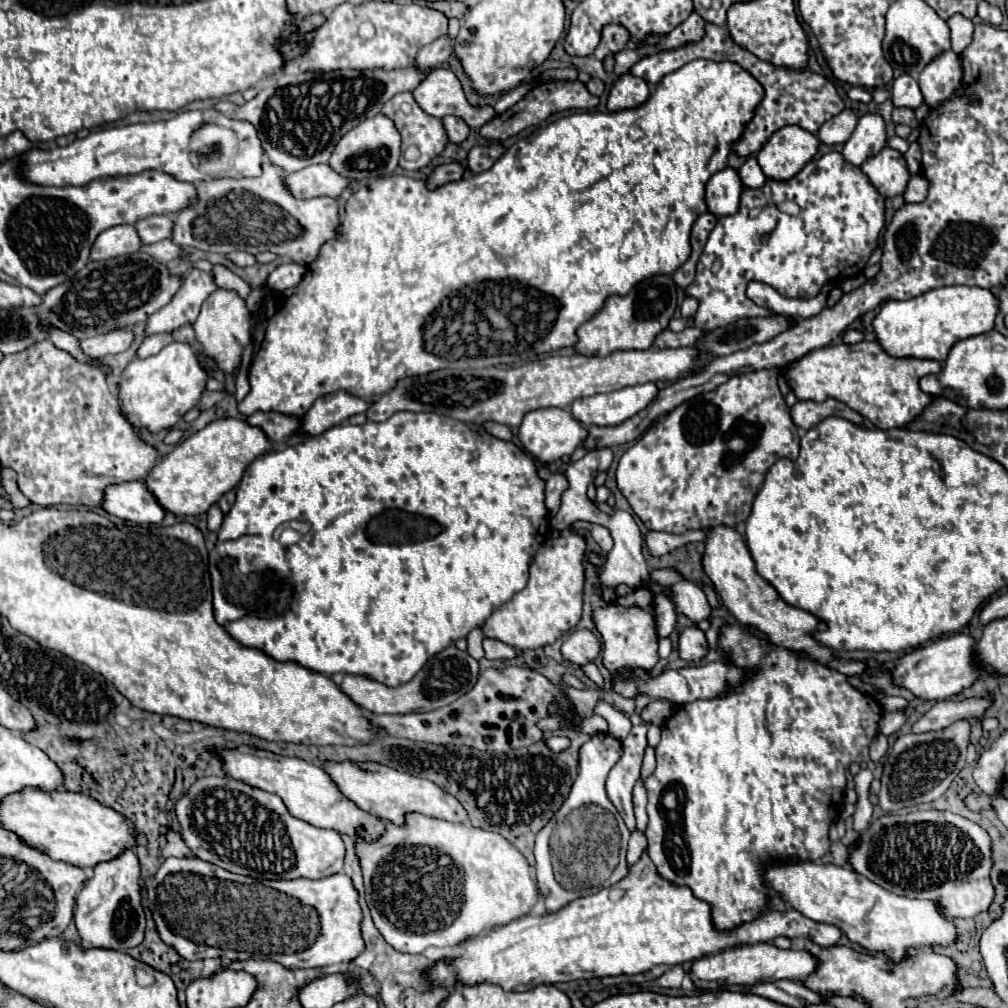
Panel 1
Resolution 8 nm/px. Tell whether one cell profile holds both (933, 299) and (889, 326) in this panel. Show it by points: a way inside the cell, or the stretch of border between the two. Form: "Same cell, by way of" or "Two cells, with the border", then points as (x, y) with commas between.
Same cell, by way of (899, 322)

